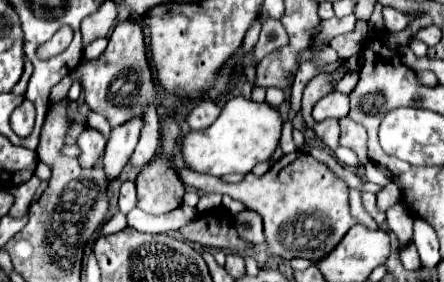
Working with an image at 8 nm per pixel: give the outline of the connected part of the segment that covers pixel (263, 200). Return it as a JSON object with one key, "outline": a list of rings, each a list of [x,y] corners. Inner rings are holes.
{"outline":[[[304,151],[288,153],[280,161],[276,161],[264,177],[258,179],[256,175],[248,173],[240,183],[226,183],[212,175],[194,173],[180,163],[176,163],[176,173],[186,187],[196,187],[206,193],[230,195],[260,213],[260,217],[264,219],[268,253],[284,259],[306,257],[310,261],[316,261],[330,253],[344,237],[344,233],[348,233],[348,229],[358,223],[350,215],[348,185],[340,177],[336,177],[324,163],[316,161]]]}

